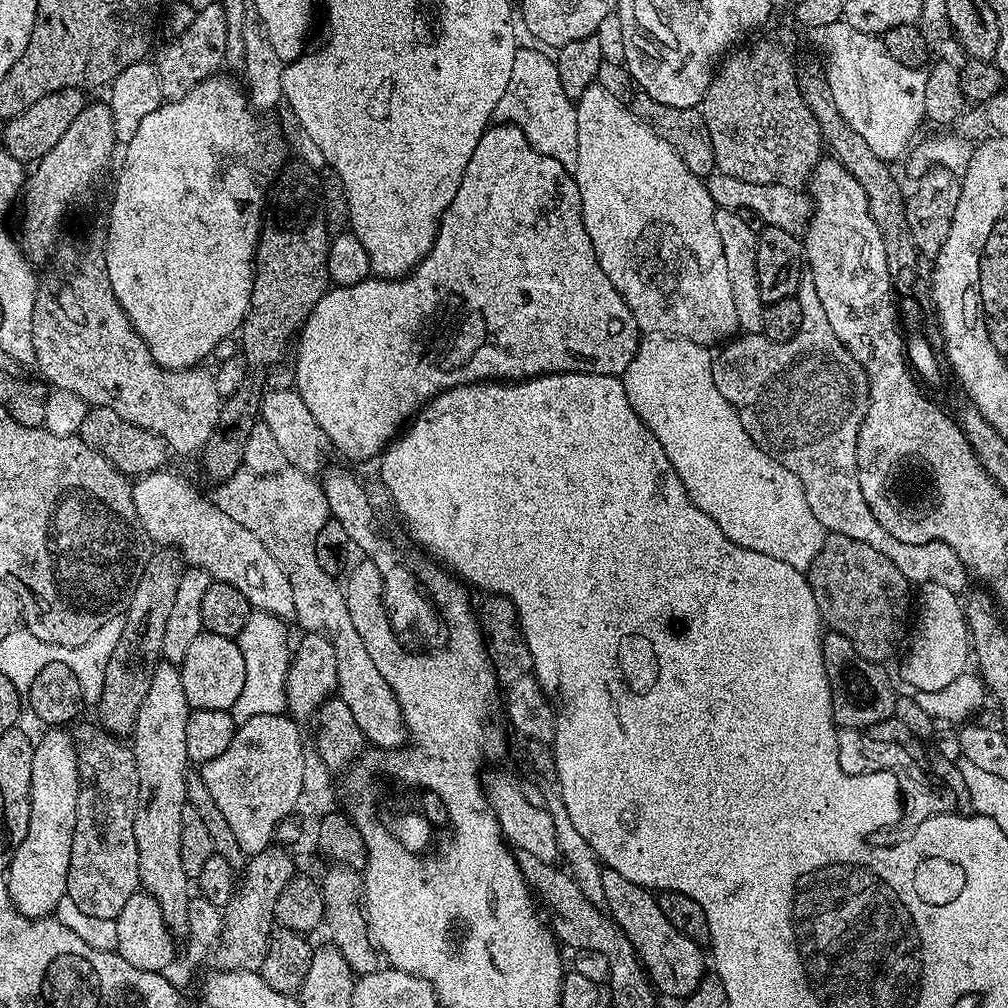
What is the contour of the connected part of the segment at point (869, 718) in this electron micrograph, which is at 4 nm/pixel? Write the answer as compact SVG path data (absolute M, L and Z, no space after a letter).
M831 630L823 633L820 645L832 695L832 716L841 729L867 730L874 726L874 722L882 722L895 713L898 689L892 685L883 663L862 658L862 654L854 650L854 642L850 642L850 638Z

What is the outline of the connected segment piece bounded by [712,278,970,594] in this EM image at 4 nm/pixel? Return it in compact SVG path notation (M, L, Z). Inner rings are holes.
M811 278L800 281L798 299L802 306L802 326L790 342L770 342L763 334L740 334L731 342L725 343L715 353L712 361L712 377L714 386L718 386L718 394L730 402L730 406L738 414L746 434L766 454L770 454L798 482L802 482L802 490L806 490L806 502L810 510L814 510L814 518L823 526L825 533L837 532L846 538L854 538L858 542L866 542L866 546L874 546L897 568L913 585L937 584L946 586L946 590L957 594L970 583L970 577L963 562L950 546L935 540L926 544L907 544L898 542L877 522L870 506L866 506L866 498L860 493L858 482L858 462L856 461L856 435L860 423L866 415L866 404L856 393L856 379L861 379L860 363L838 342L838 334L826 319L826 310L822 310L822 302L818 302L818 290Z

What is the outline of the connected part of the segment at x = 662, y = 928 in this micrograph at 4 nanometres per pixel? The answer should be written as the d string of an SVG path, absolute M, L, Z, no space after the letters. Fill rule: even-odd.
M604 868L602 894L603 907L634 946L657 993L664 995L665 992L668 996L687 998L694 990L698 990L702 978L706 975L705 949L670 924L659 908L657 897L649 889L630 882L630 878L622 878L622 874L618 874L618 870L613 868Z

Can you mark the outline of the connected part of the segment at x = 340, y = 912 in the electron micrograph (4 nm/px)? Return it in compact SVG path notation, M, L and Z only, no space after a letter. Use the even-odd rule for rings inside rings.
M329 867L329 872L319 881L319 886L325 900L323 923L332 935L331 947L338 949L342 958L350 966L357 977L374 974L378 970L389 967L384 952L372 941L368 932L368 920L364 916L364 882L361 873L355 868Z

